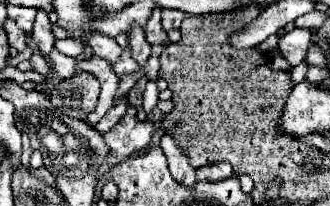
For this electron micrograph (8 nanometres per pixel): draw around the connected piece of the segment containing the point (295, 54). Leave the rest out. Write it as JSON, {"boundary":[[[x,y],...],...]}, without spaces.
{"boundary":[[[295,28],[289,34],[285,34],[279,42],[279,52],[287,58],[287,62],[291,66],[297,66],[305,60],[307,56],[307,48],[311,44],[311,30],[303,30],[303,28]]]}

